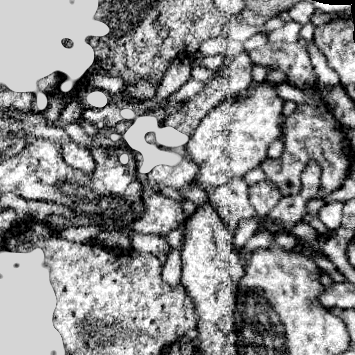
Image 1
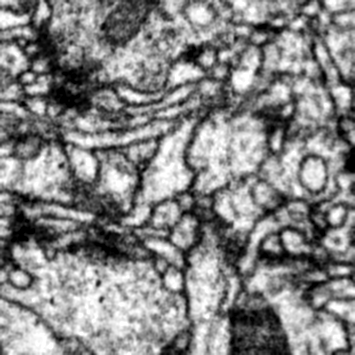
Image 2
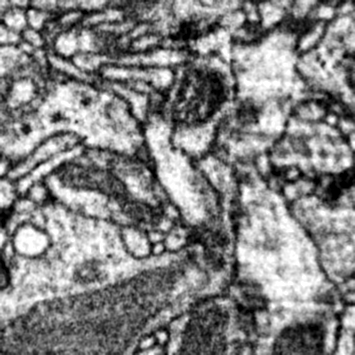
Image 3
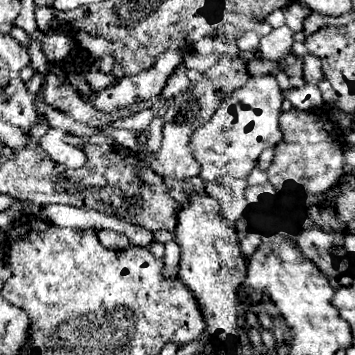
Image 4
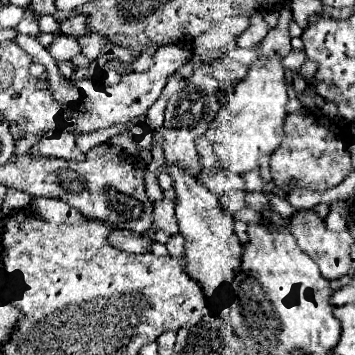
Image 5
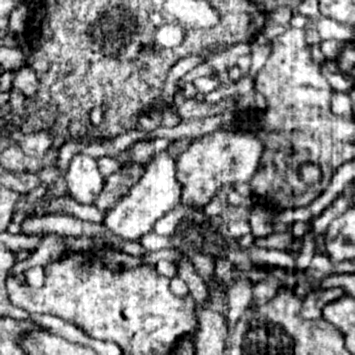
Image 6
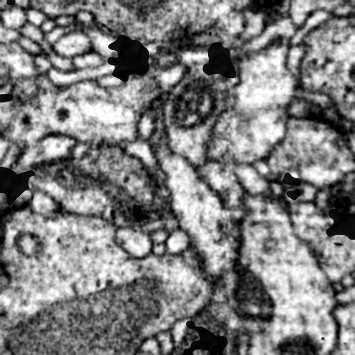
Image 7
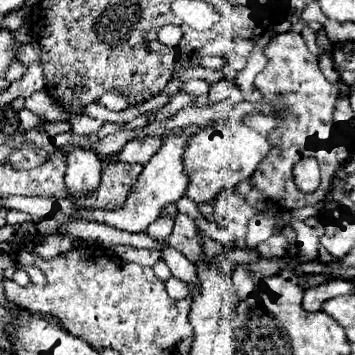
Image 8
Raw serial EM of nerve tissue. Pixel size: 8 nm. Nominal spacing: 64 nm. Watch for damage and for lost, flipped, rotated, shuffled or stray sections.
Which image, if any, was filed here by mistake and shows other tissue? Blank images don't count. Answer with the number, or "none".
none

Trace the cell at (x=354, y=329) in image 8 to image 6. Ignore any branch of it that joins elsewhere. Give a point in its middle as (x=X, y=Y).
(x=353, y=320)

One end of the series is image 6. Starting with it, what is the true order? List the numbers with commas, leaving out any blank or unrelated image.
6, 8, 2, 1, 4, 5, 7, 3

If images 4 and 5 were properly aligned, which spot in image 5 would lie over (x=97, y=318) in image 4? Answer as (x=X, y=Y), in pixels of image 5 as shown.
(x=99, y=315)

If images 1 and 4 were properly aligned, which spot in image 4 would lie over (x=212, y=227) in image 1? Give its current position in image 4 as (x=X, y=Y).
(x=213, y=228)

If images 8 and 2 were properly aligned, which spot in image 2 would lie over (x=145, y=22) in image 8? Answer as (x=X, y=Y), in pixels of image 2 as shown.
(x=150, y=21)

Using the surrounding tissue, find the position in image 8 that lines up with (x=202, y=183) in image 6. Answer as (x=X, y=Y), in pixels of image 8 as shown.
(x=203, y=184)

